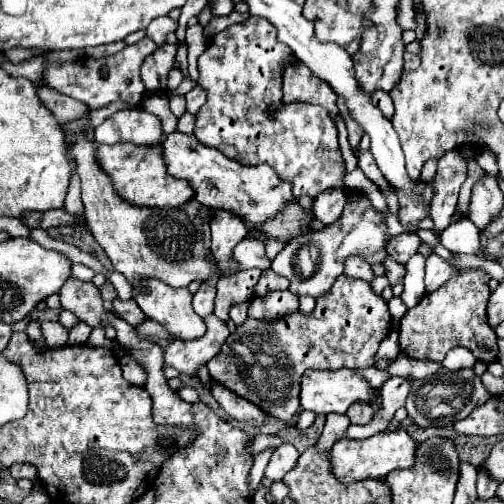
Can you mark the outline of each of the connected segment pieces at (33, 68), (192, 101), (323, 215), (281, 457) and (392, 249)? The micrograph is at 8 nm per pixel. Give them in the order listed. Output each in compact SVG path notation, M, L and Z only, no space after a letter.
M42 56L40 58L34 58L32 62L24 62L24 64L12 64L12 62L4 62L2 68L10 74L10 76L22 76L22 78L28 78L32 82L38 82L42 78L42 70L44 70L44 60Z
M194 86L194 88L186 94L186 102L188 102L186 110L188 110L190 114L196 114L196 112L204 106L204 102L206 102L206 92L204 92L200 86Z
M332 188L324 190L324 194L318 194L314 198L314 216L322 224L332 224L336 218L340 218L346 204L346 192L344 188Z
M282 444L274 450L272 458L270 458L270 464L266 468L266 478L268 480L282 480L284 474L288 474L290 470L296 468L296 462L298 462L298 456L300 452L292 446L292 444Z
M404 232L400 236L392 236L388 242L388 254L400 264L406 264L418 250L420 238L416 232Z

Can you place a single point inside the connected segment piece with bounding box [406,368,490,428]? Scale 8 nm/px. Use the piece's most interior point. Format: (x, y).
(462, 391)

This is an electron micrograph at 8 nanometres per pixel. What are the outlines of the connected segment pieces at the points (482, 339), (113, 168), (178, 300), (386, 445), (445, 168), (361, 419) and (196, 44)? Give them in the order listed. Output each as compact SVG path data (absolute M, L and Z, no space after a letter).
M456 268L456 276L442 284L436 292L424 294L424 298L406 312L400 322L400 348L410 358L442 362L446 352L454 346L464 346L472 350L478 360L492 362L498 356L496 336L488 324L486 304L490 298L488 280L490 274L478 268Z
M112 144L98 146L98 162L104 172L112 178L114 188L120 192L124 200L130 200L136 206L150 208L180 208L182 204L194 198L194 190L186 180L178 180L166 172L166 164L162 158L162 144L138 146L138 144Z
M144 278L144 280L136 282L132 288L134 288L132 298L142 308L142 312L148 318L164 324L164 328L168 332L176 334L176 338L192 340L192 338L200 338L200 334L204 334L204 330L206 330L204 320L194 312L194 308L192 308L192 294L188 292L188 288L172 288L172 286L156 280L156 278Z
M394 428L394 430L380 432L376 436L370 436L366 440L354 440L354 438L338 440L330 450L330 462L332 462L334 474L342 482L356 482L364 478L386 478L394 470L412 468L416 460L416 448L418 448L418 442L410 438L404 428Z
M452 150L438 160L438 172L434 178L434 196L430 200L430 218L434 222L434 234L440 236L452 222L452 214L456 210L458 192L466 178L466 158L460 150Z
M356 404L356 406L350 406L346 414L348 414L348 418L350 418L352 424L360 424L362 426L362 424L368 424L372 420L374 410L368 404Z
M198 24L186 30L186 44L188 44L188 74L194 82L198 82L198 56L208 48L208 38L204 36L204 28Z

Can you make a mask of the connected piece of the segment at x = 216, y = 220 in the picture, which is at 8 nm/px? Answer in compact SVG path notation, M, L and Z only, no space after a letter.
M218 210L216 216L212 216L210 222L212 228L212 256L218 262L224 276L236 274L236 262L232 260L234 246L248 234L248 228L240 218L236 218L232 212Z

